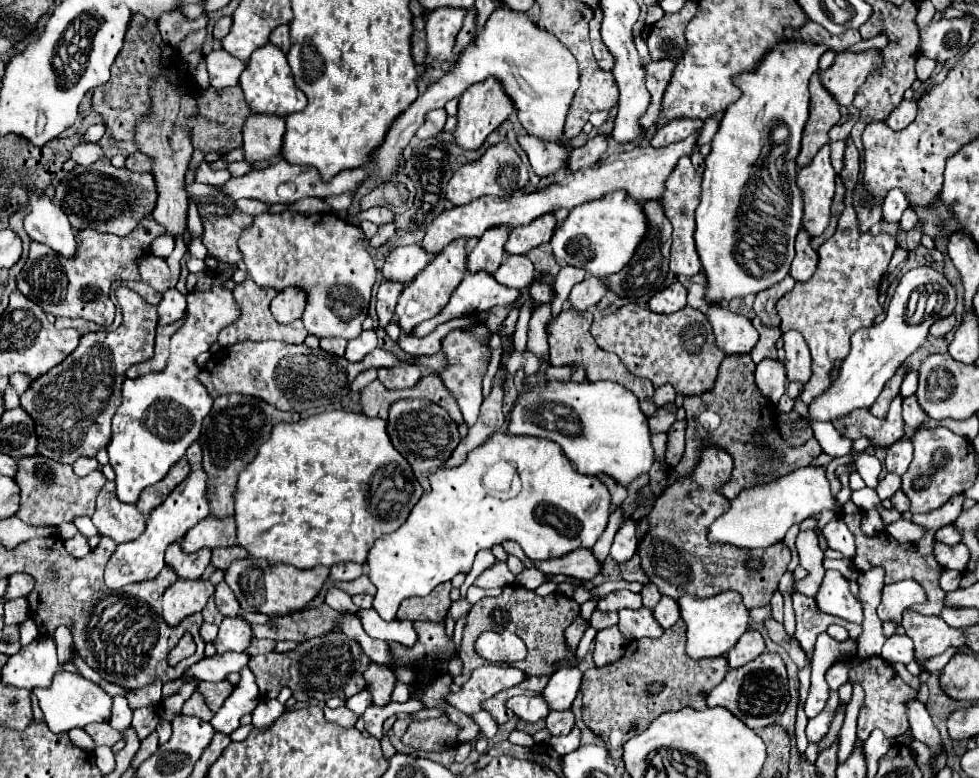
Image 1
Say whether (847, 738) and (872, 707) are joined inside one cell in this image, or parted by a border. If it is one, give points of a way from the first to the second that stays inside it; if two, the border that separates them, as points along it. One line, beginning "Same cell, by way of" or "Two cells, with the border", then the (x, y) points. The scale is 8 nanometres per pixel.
Two cells, with the border (851, 686), (854, 684), (860, 684), (863, 692), (862, 706), (859, 707), (857, 717), (856, 736), (858, 739), (858, 743)

